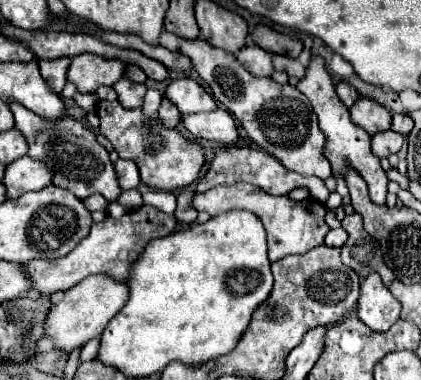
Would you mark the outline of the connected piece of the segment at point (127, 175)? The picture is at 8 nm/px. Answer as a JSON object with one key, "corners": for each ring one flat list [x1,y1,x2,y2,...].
{"corners":[[117,160,115,172,117,172,117,182,119,182,119,186,121,186,123,192,137,188,139,182,141,182,137,166,131,160]]}

